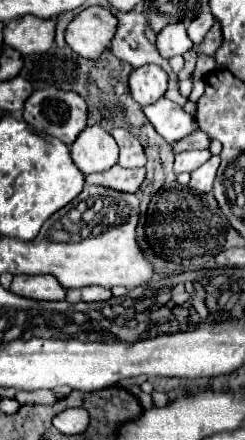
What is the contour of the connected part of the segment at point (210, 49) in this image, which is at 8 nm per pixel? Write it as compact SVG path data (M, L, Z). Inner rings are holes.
M215 23L215 25L211 27L211 31L207 33L207 37L205 37L203 45L195 45L195 47L193 47L193 51L195 51L195 53L207 53L207 55L213 55L213 53L221 47L221 43L223 43L221 25L219 25L219 23Z

